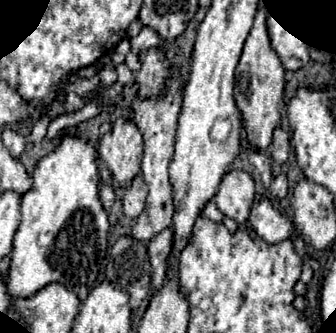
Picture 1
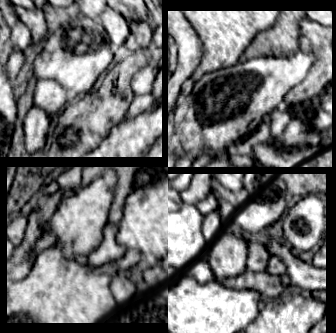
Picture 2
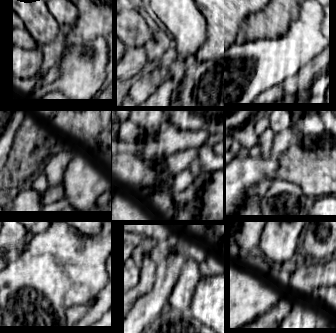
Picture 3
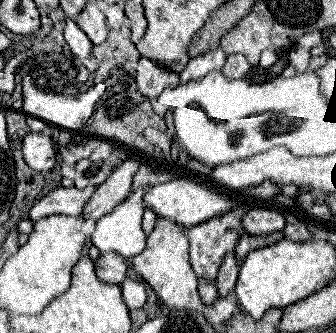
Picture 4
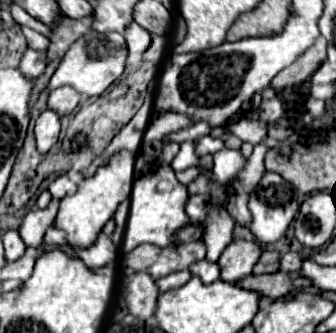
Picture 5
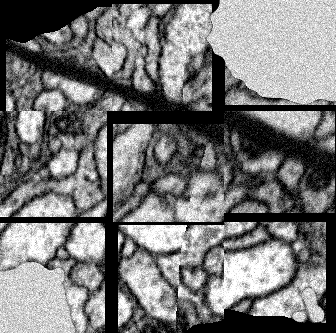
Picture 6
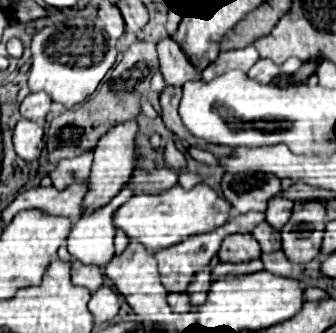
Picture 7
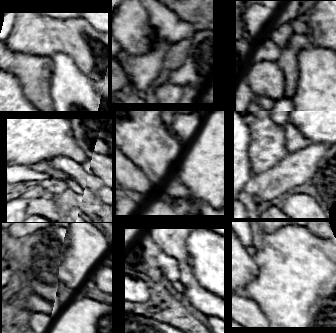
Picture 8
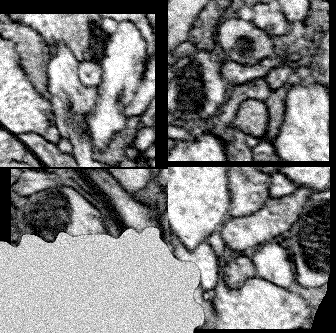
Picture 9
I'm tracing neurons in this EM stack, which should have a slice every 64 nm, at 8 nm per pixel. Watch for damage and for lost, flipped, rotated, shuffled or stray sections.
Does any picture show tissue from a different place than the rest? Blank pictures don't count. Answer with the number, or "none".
1

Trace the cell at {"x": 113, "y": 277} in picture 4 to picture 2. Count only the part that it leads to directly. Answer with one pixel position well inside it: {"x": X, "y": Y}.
{"x": 123, "y": 288}

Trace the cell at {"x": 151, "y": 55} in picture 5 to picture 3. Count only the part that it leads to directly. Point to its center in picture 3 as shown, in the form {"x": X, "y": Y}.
{"x": 135, "y": 59}

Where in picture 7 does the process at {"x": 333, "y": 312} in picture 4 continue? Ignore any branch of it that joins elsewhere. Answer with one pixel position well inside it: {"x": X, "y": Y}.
{"x": 299, "y": 332}

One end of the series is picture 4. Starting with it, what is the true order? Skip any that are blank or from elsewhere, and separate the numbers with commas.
4, 7, 6, 9, 8, 2, 5, 3

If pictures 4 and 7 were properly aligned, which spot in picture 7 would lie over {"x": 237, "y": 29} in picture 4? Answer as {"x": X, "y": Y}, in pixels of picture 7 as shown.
{"x": 269, "y": 31}

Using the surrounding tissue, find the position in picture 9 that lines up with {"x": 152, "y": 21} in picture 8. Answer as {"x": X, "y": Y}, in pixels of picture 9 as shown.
{"x": 144, "y": 52}

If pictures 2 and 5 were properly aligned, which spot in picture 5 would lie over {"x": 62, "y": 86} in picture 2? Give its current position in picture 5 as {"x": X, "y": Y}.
{"x": 74, "y": 91}

